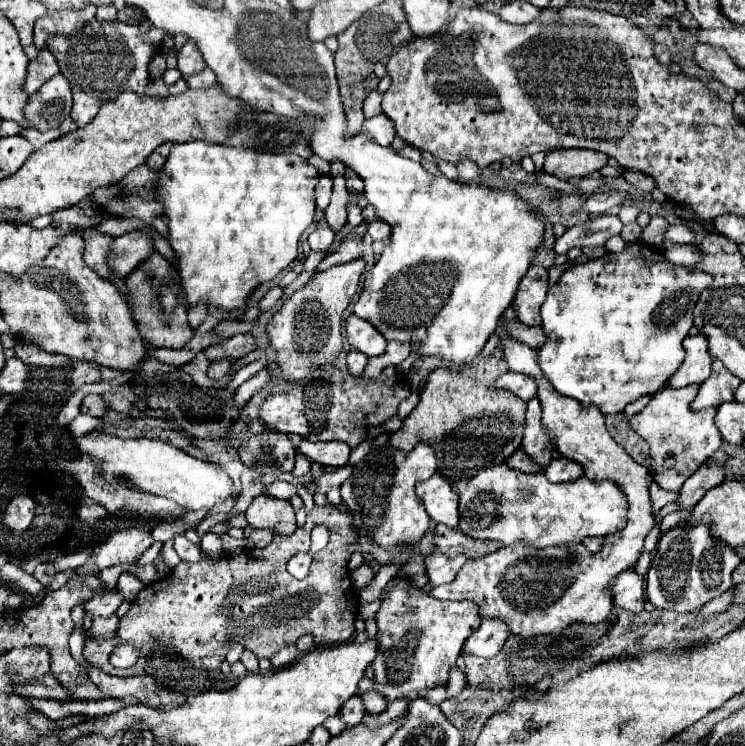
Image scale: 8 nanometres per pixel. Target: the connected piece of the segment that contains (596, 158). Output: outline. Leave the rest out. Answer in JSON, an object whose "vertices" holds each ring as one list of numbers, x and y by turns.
{"vertices":[[554,149,546,153,544,171,564,181,570,177,584,177,608,165,608,155,590,149]]}

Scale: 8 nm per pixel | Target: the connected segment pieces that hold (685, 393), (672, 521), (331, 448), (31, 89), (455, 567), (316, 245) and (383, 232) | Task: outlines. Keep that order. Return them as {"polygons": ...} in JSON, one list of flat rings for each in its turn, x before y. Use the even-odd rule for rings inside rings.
{"polygons":[[[688,385,682,389,664,389,654,395,654,399,644,407,644,411,630,417,630,427,650,445,650,469,654,481,664,487,678,491,684,481,720,447,720,431,716,431,716,407,704,411,692,411,690,403,698,393,698,385]],[[686,509,686,511,676,511,667,514,663,519,660,526,660,535,664,534,666,531,674,528,681,523,684,524,688,521,688,515,692,515,692,509]],[[302,439,302,443,298,445,298,453,302,453,310,461,322,463,326,467,340,467,340,465,346,465,346,461,350,457,350,447,340,441,312,443,312,441]],[[42,47,40,51,38,51,38,57,34,59,34,61,30,61,30,65,28,65,28,75,26,75,26,85,24,85,24,89,32,95,32,93,36,93,50,77,54,77,56,73,58,73,60,69,58,69,58,63,56,63,56,59,54,59,54,55,46,49,46,47]],[[432,553,426,559,426,575,430,579,430,583,436,585,444,585,450,583,456,573,460,571,460,567,466,563,466,555,458,555,458,557,446,557,444,553]],[[326,227,326,229,314,229,310,235,308,235,308,243,312,247,312,251,322,251,326,253,332,243,334,243,334,233]],[[372,221,372,223,368,223,368,235,370,235,374,241,388,239,388,237,390,237,390,225,384,223,384,221]]]}

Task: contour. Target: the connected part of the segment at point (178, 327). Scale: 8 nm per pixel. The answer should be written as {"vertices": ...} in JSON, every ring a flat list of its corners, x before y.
{"vertices":[[152,253,150,259,146,259,142,265,138,265,126,279,126,285,130,289,130,305,134,307,134,321,138,325,138,331,146,343,152,347,170,347,170,349,182,349,194,335,194,329,188,325,188,307,186,303,180,303,174,307,172,313,164,313,160,307,160,287,176,283,178,275,176,269,160,255]]}

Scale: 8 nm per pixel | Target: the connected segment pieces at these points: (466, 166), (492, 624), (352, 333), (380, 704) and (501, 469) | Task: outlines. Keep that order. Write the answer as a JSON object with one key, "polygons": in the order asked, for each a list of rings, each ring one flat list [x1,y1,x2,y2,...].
{"polygons":[[[460,159,456,163,456,169,460,175,458,181,462,181,462,183,474,183,474,181,478,181,478,177,482,173,482,169,476,167,476,163,470,163,470,159]],[[482,619,482,625,466,639,464,653,472,653,478,657,494,657,510,637,508,625,500,619]],[[348,315,346,319,346,335,352,349,368,355,368,357,380,357,386,351,386,339,364,319,358,315]],[[358,691,358,693,360,693,360,697,364,697,364,705,370,715,378,715,388,707,388,699,384,699,384,695,380,695,376,691,368,691,368,693]],[[500,463,488,469,478,471,470,479,460,479,454,483,456,493,460,495,460,531,474,539,490,539,502,545,512,545,524,541,530,547,560,547,566,543,580,543,584,537,608,535,624,527,626,517,626,495,612,481,592,483,584,475,568,483,550,483,544,473,524,473,510,469,508,463]]]}

